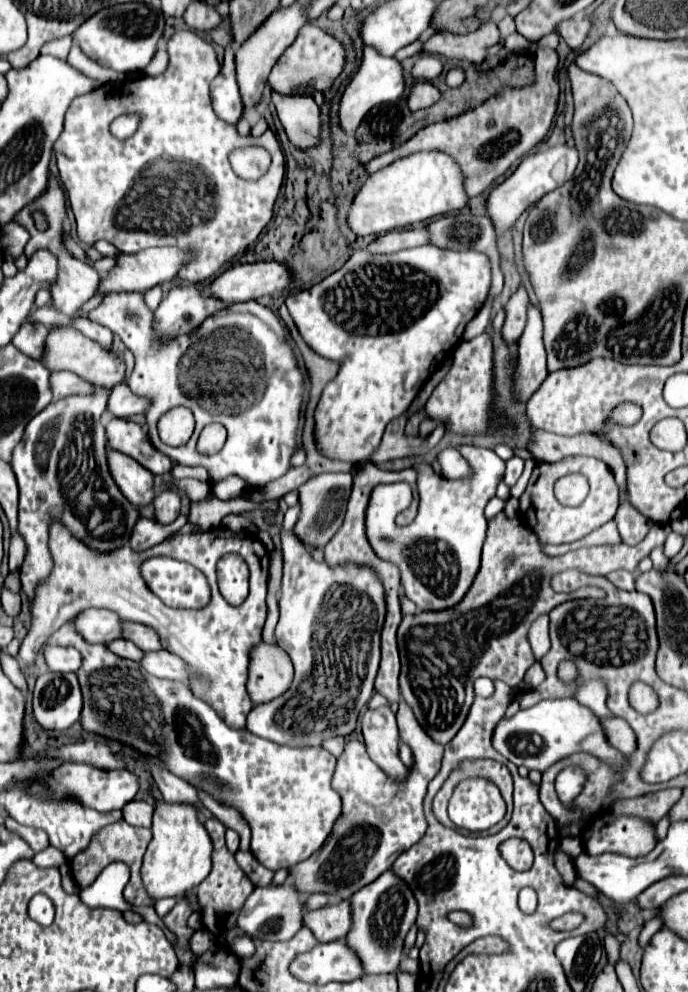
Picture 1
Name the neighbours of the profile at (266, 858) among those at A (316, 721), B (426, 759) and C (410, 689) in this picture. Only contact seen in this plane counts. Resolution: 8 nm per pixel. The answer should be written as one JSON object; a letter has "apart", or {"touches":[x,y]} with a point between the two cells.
{"A":{"touches":[278,742]},"B":{"touches":[334,822]},"C":"apart"}

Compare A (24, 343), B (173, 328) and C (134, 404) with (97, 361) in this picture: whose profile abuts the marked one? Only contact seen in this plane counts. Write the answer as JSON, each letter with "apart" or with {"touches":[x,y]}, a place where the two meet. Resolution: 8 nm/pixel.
{"A":{"touches":[45,345]},"B":"apart","C":{"touches":[117,384]}}

